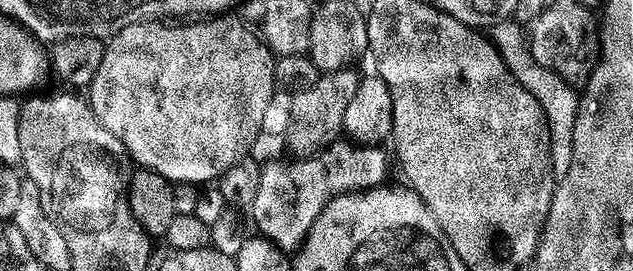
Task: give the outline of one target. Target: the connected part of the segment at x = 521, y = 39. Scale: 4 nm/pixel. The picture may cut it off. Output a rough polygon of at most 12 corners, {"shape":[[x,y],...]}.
{"shape":[[519,22],[490,35],[518,85],[542,105],[552,168],[570,169],[577,88],[534,61]]}

